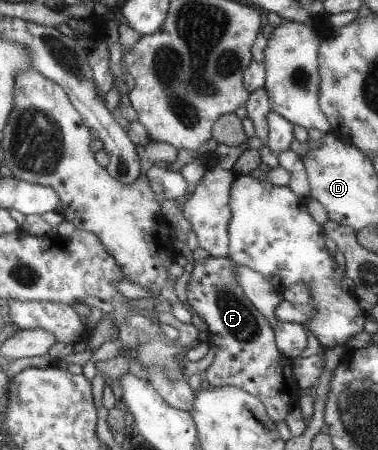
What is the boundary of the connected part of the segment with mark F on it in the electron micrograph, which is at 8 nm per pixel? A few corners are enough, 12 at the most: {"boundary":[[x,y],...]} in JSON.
{"boundary":[[228,257],[194,261],[186,308],[206,323],[211,387],[275,423],[298,406],[292,359]]}

